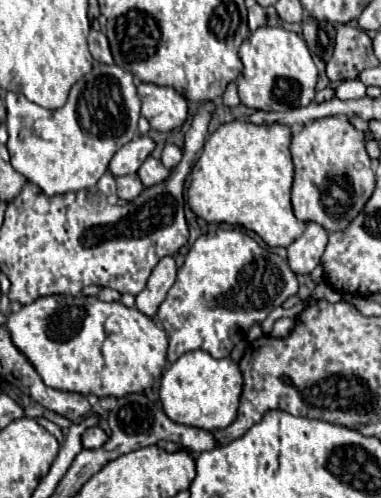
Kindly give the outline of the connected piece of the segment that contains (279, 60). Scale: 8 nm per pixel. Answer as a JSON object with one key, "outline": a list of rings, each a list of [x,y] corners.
{"outline":[[[260,27],[242,43],[238,57],[244,69],[236,83],[240,101],[246,107],[260,111],[290,111],[314,101],[318,71],[306,41],[296,33],[282,27]]]}

